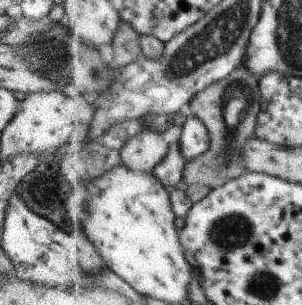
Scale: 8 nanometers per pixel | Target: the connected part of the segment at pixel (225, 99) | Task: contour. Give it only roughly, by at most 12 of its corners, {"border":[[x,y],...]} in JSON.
{"border":[[235,67],[189,103],[211,145],[185,161],[212,190],[249,173],[260,80]]}

